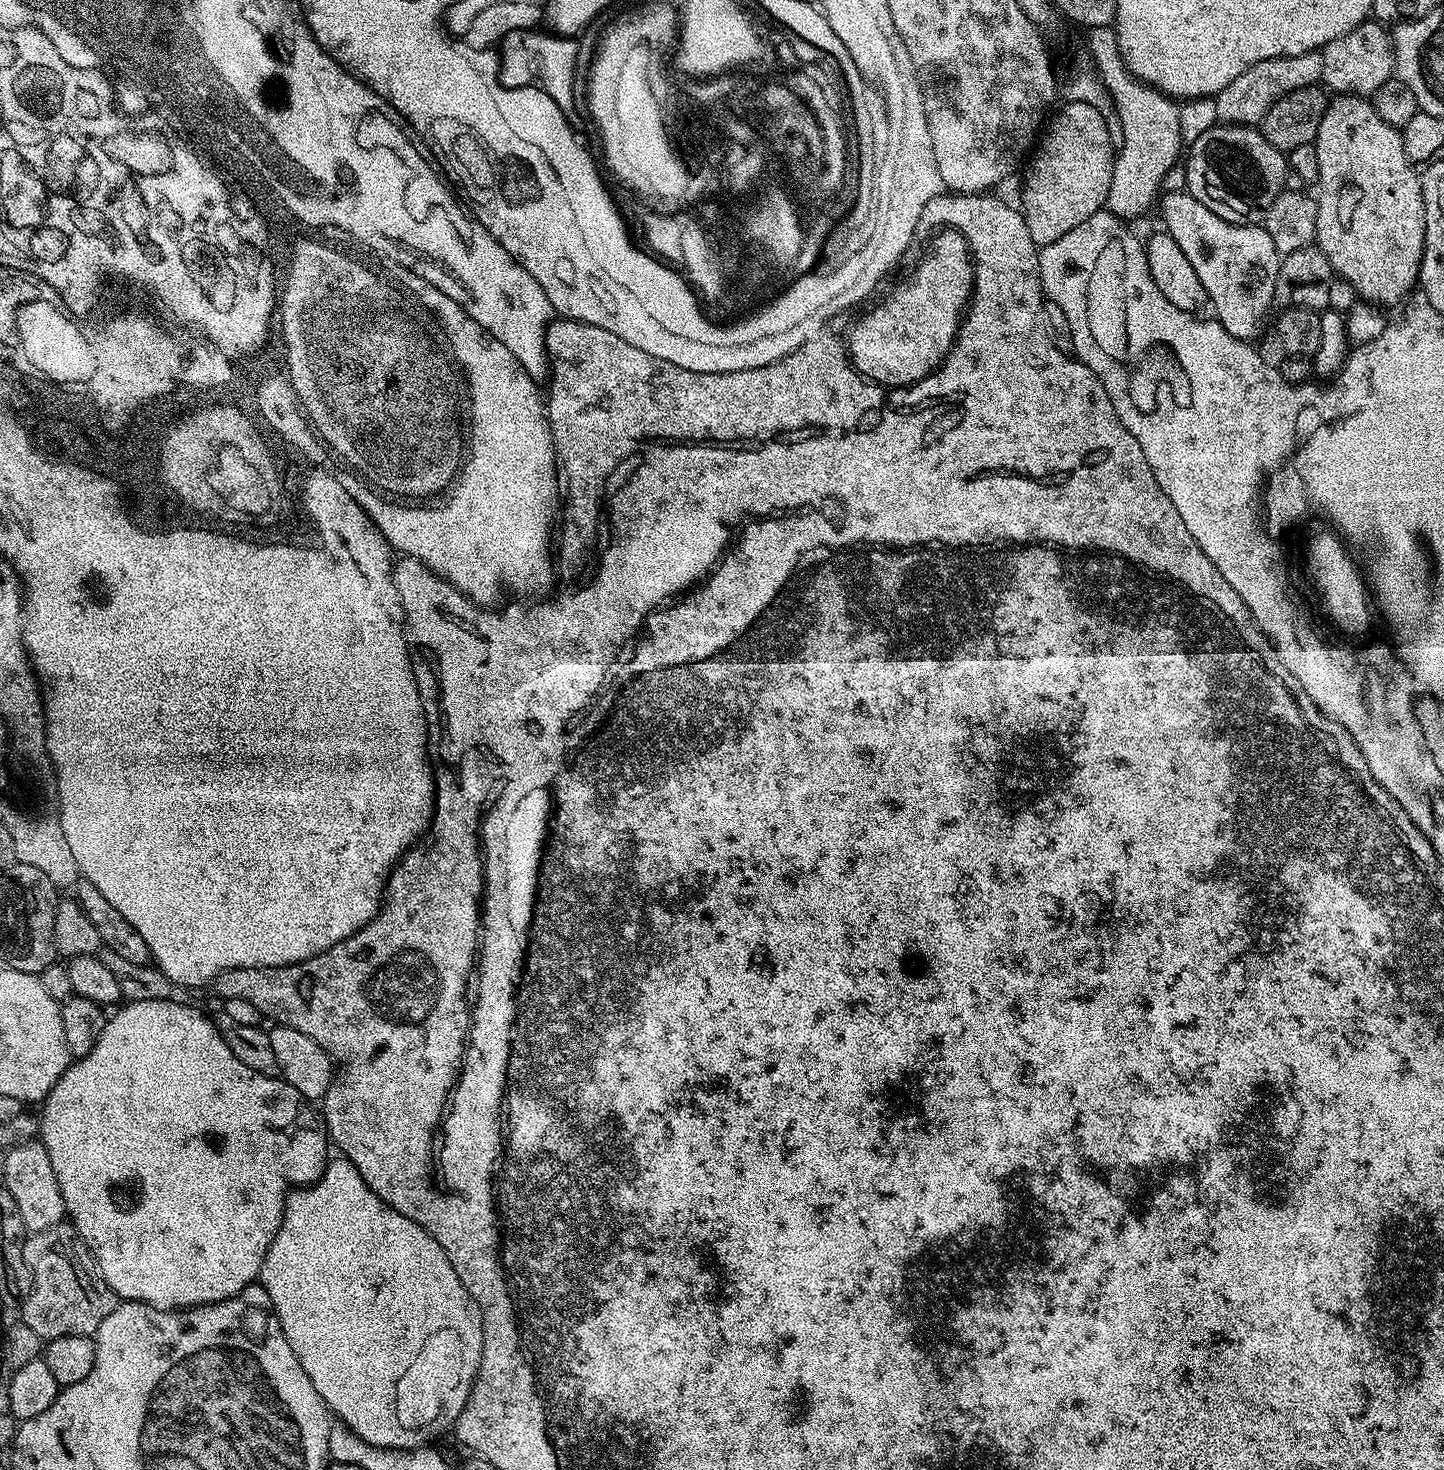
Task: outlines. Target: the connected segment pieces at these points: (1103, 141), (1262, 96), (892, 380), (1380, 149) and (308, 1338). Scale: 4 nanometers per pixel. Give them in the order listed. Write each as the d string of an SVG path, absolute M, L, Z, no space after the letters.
M1067 101L1056 114L1045 123L1043 132L1037 141L1035 150L1029 159L1030 166L1022 184L1022 202L1020 209L1031 240L1037 247L1044 247L1057 241L1081 225L1086 218L1101 211L1107 203L1110 178L1113 177L1114 138L1110 136L1109 123L1094 106L1082 102Z
M1319 51L1270 58L1266 62L1258 62L1246 70L1246 74L1238 74L1230 86L1226 86L1214 97L1216 104L1216 120L1221 124L1259 125L1264 119L1266 110L1278 102L1286 94L1294 90L1302 90L1311 84L1319 85L1322 81L1322 58Z
M945 227L924 248L924 257L916 264L912 277L900 284L881 304L876 304L846 336L846 351L853 368L873 383L888 388L907 387L916 383L944 362L944 357L956 341L962 317L972 299L974 287L974 265L968 244L955 228Z
M1336 94L1328 101L1328 109L1324 111L1324 117L1318 126L1318 134L1314 143L1318 150L1318 174L1320 175L1318 181L1320 192L1318 191L1316 196L1318 220L1316 222L1315 247L1320 248L1322 254L1326 254L1333 273L1339 279L1341 276L1357 292L1357 297L1377 306L1396 303L1399 305L1413 291L1411 288L1417 287L1420 278L1420 259L1424 253L1424 189L1417 169L1409 160L1408 155L1404 153L1404 138L1401 129L1387 124L1374 110L1371 99L1351 94Z
M343 1158L329 1159L315 1182L289 1191L284 1205L284 1221L280 1223L278 1234L274 1234L270 1242L270 1250L262 1262L259 1279L270 1294L270 1302L286 1334L286 1342L290 1342L290 1350L298 1354L302 1370L310 1374L314 1390L318 1390L329 1413L354 1434L358 1434L358 1438L370 1442L370 1446L411 1450L425 1447L435 1436L442 1435L447 1428L449 1431L455 1425L470 1398L470 1390L474 1386L482 1362L484 1323L480 1307L466 1290L466 1286L462 1286L462 1278L454 1274L450 1258L446 1258L436 1239L426 1230L419 1228L413 1220L398 1214L390 1205L382 1202L378 1194L368 1189L366 1182L350 1161Z

